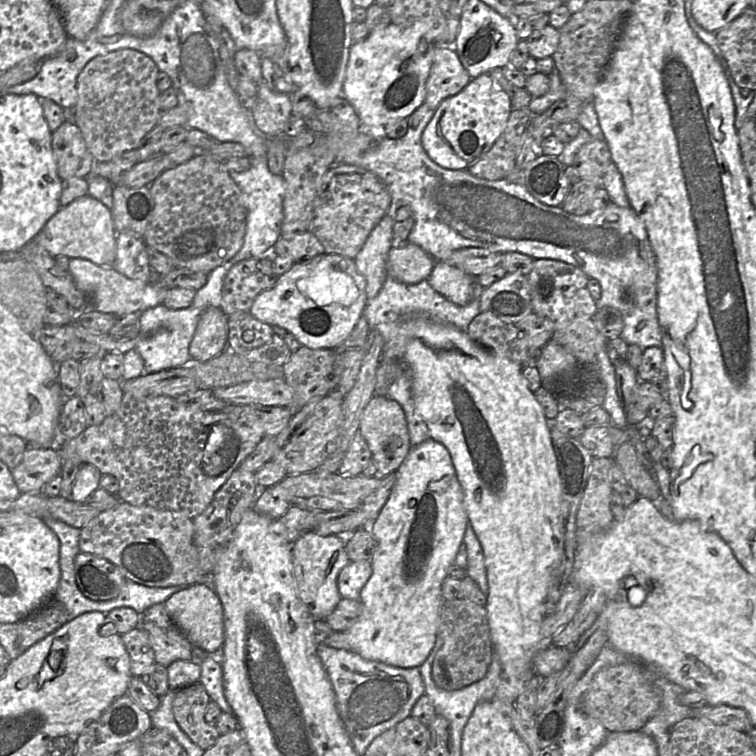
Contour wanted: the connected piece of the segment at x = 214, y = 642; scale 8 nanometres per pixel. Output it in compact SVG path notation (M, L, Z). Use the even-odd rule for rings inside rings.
M205 584L182 587L164 603L168 614L178 629L193 644L208 654L222 648L224 643L224 618L221 601L215 590Z

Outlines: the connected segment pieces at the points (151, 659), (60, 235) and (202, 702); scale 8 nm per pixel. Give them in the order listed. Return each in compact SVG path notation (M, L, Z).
M138 626L120 635L130 657L132 676L142 677L156 664L155 654L146 632Z
M85 195L62 206L33 240L52 256L83 258L99 266L114 267L117 234L111 210L96 198Z
M201 682L176 691L172 710L181 730L199 747L207 750L220 737L216 726L206 722L205 714L210 697Z

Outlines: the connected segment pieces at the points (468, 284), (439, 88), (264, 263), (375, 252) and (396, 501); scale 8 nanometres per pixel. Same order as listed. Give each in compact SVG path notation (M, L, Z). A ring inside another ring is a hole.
M435 261L428 277L431 287L452 303L464 306L474 296L471 276L445 261Z
M436 45L424 103L436 109L444 99L460 92L471 79L453 46Z
M249 258L234 264L222 286L221 309L226 315L237 311L249 312L258 294L277 281L273 262L267 258Z
M386 214L375 226L362 249L353 259L357 270L366 279L367 301L377 296L387 275L387 257L395 245L392 235L393 219Z
M429 438L419 445L411 446L408 455L395 471L395 474L396 482L387 502L382 507L376 519L369 525L369 530L376 540L376 548L370 560L372 565L371 576L360 592L361 614L356 622L344 631L318 635L329 635L327 641L330 647L355 652L366 660L379 661L400 668L419 668L434 647L437 638L440 608L443 602L441 594L442 582L448 576L448 569L455 560L459 546L463 543L465 529L469 521L463 505L463 492L454 469L451 455L441 443Z

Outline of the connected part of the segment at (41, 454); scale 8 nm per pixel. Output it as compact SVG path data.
M52 448L26 449L20 463L11 470L21 493L42 493L42 487L62 470L62 457Z

